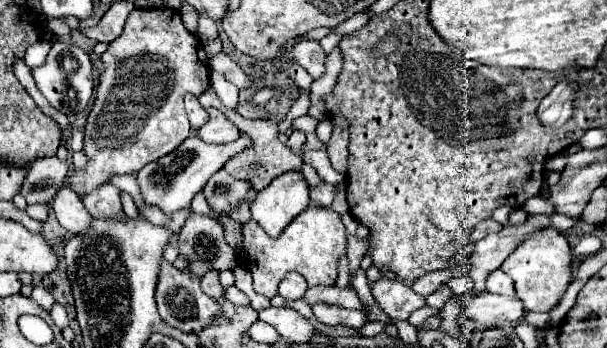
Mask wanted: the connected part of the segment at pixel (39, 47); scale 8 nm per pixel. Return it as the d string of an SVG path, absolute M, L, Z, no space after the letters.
M37 40L35 44L31 44L31 46L27 48L27 52L25 52L25 62L27 62L27 66L29 66L29 68L35 68L35 66L39 66L41 62L45 62L45 56L47 56L49 48L51 48L51 44L49 44L47 40Z

